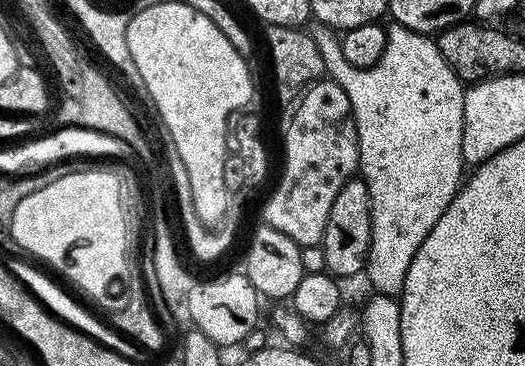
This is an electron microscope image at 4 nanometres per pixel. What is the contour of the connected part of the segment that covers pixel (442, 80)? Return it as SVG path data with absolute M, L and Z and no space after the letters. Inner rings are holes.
M397 24L391 25L386 31L384 56L380 56L380 60L376 60L376 64L372 64L368 68L356 68L352 64L348 64L348 60L344 60L342 43L336 37L335 31L331 30L329 26L311 25L308 33L312 36L312 40L316 40L316 48L320 48L320 56L324 56L329 81L340 84L340 88L344 88L344 92L348 92L350 111L354 113L354 127L358 133L358 170L362 181L366 183L368 188L370 207L372 208L372 244L368 252L364 278L367 278L375 286L374 290L379 294L401 295L404 280L408 276L408 268L412 268L412 260L416 256L420 244L424 244L424 240L428 240L428 232L432 232L432 228L436 228L436 220L440 220L440 216L444 216L448 204L452 204L452 200L462 188L464 161L461 154L461 137L464 133L464 100L466 94L464 84L458 79L456 72L452 72L452 68L444 60L444 56L440 56L440 48L433 37Z

